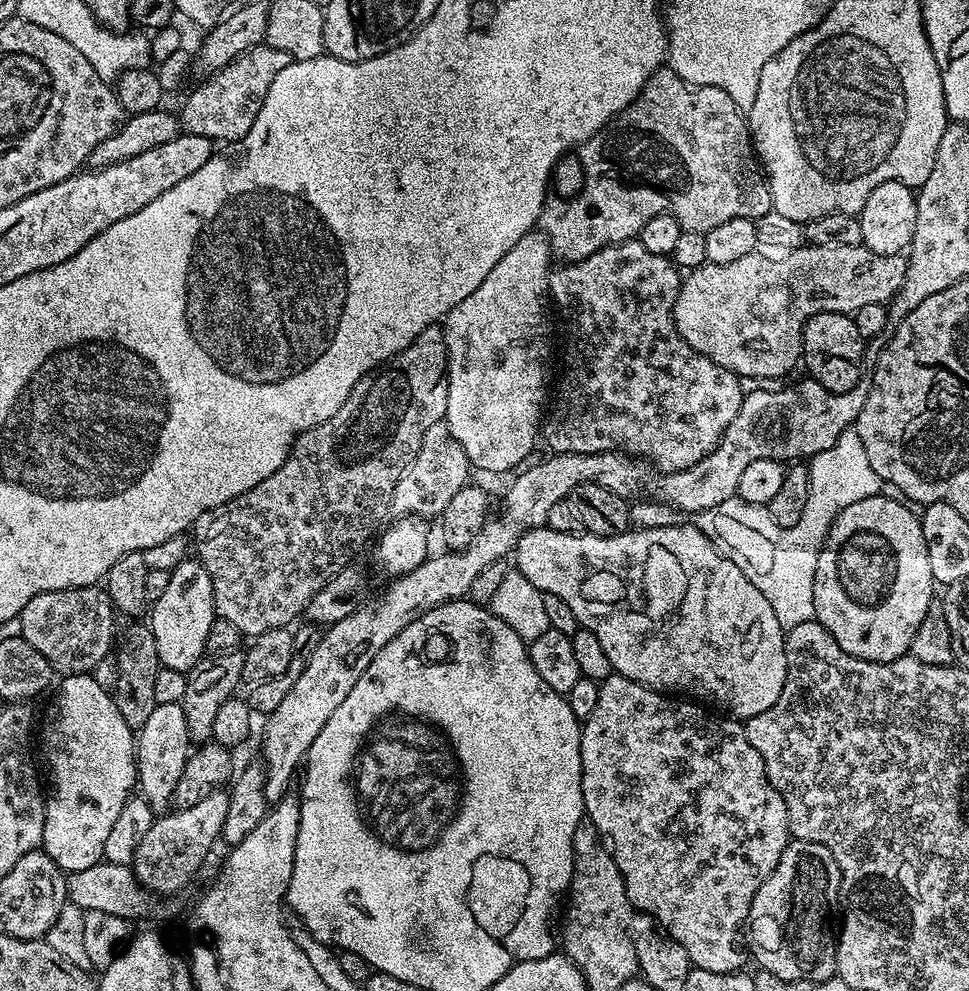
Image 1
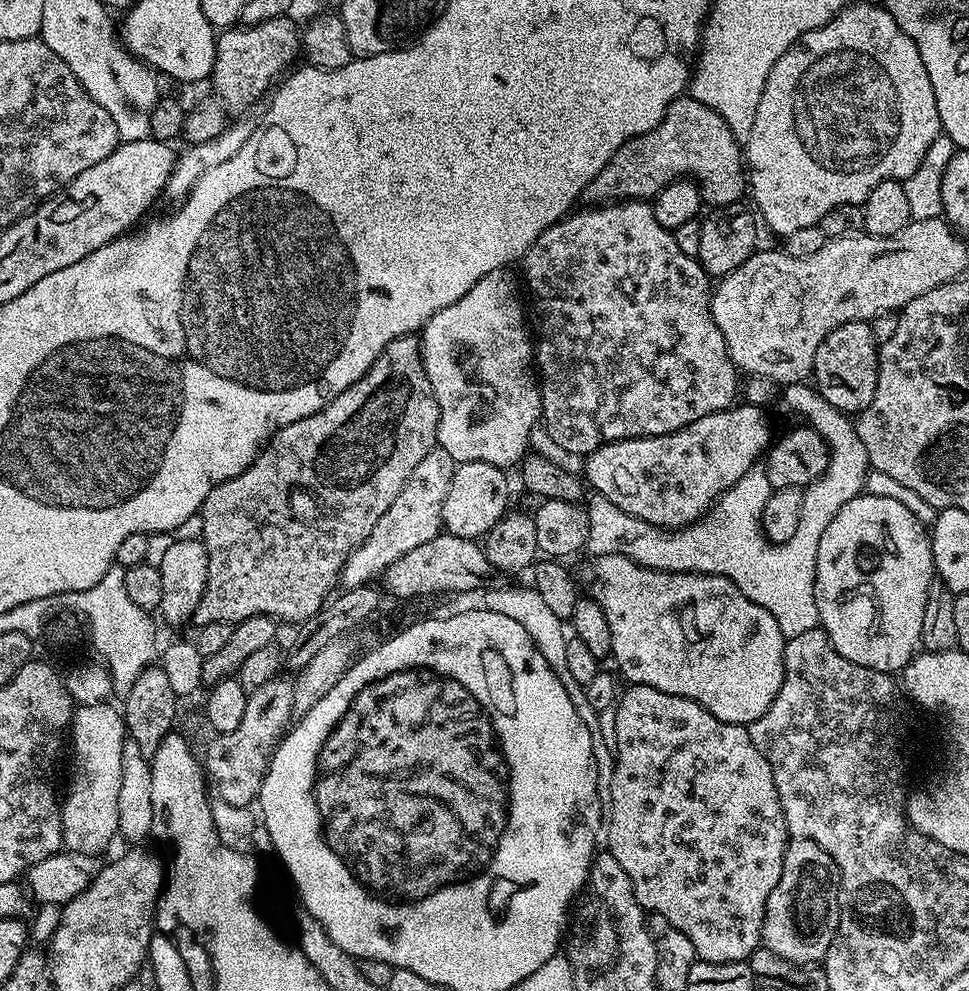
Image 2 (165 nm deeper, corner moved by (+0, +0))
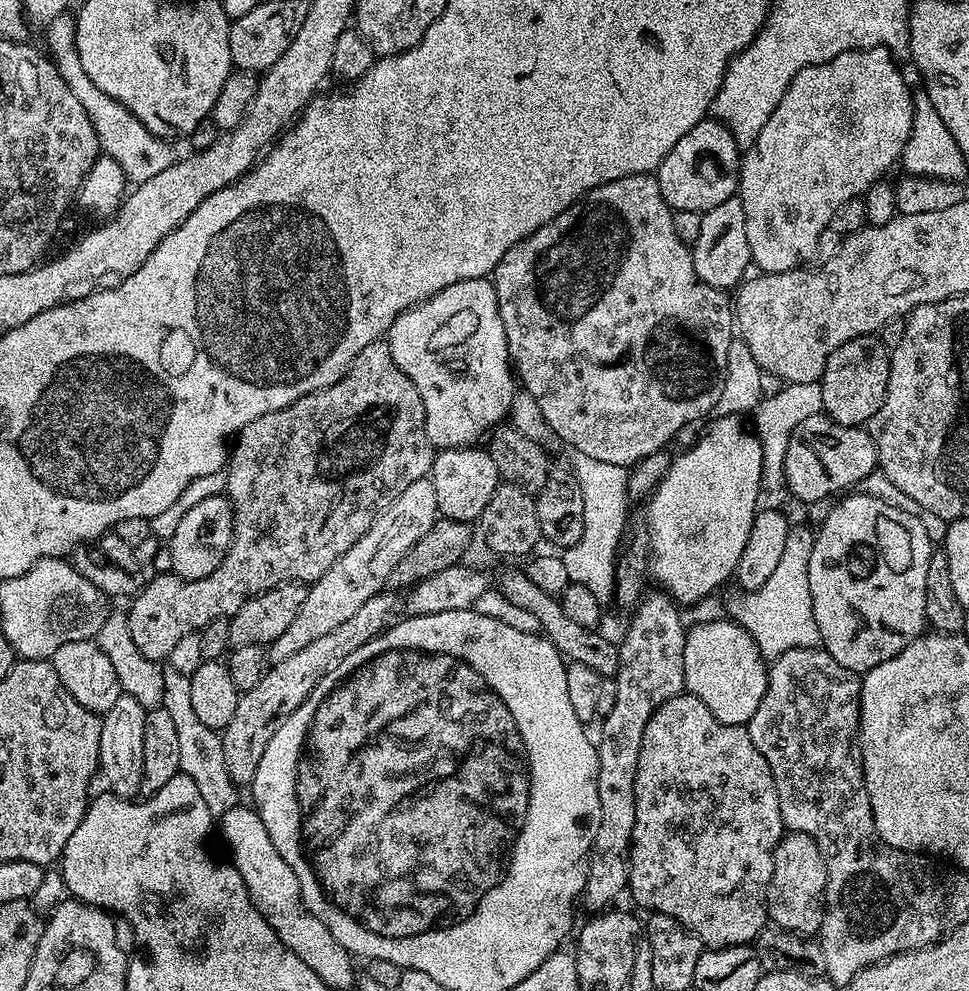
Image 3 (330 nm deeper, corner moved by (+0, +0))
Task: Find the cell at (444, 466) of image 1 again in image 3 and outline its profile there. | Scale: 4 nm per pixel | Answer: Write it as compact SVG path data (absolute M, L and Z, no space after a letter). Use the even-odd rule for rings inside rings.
M430 478L406 486L391 506L380 513L370 530L366 530L366 534L362 534L362 538L358 538L358 542L354 542L354 546L350 546L350 550L346 550L346 554L342 554L342 558L322 574L322 578L312 581L306 602L302 602L302 610L298 610L294 622L290 622L290 627L273 644L267 645L269 661L298 654L298 650L322 638L322 634L330 634L330 630L335 630L341 622L348 621L369 598L374 598L374 594L385 591L394 566L398 566L406 550L410 550L418 538L426 535L426 530L434 526L439 516L438 497L434 495L434 482Z

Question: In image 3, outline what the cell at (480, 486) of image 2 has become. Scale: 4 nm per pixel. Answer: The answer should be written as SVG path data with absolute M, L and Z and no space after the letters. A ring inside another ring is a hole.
M480 446L439 449L432 457L430 479L434 482L440 516L445 520L465 522L479 521L482 510L486 510L490 498L494 498L494 490L502 482L494 458Z

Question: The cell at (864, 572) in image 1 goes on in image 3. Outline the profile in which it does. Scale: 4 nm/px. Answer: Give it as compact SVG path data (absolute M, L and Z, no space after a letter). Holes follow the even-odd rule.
M848 494L843 498L837 499L832 509L828 512L828 517L824 520L820 532L815 533L816 541L810 550L810 570L808 571L808 596L814 606L814 622L818 622L818 634L820 635L820 644L825 652L838 662L838 666L846 666L846 670L857 674L863 674L870 671L874 666L886 662L886 658L894 658L910 642L914 642L925 631L926 621L926 566L930 566L930 558L934 551L934 544L927 537L926 529L919 516L911 516L910 513L899 509L898 506L888 505L886 501L878 497L868 497L861 494Z

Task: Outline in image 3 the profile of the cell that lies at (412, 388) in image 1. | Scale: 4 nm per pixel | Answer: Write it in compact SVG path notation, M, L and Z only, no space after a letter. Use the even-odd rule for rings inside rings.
M383 339L374 341L370 346L366 346L366 350L362 350L362 354L358 354L358 358L354 358L348 372L338 382L334 382L334 386L323 388L321 392L311 392L282 410L274 410L270 414L254 418L254 422L250 422L235 437L226 460L226 499L232 506L232 541L226 550L226 558L222 558L222 562L208 576L197 580L180 580L178 583L177 577L172 574L153 575L145 583L144 589L131 597L129 604L132 605L126 608L130 638L134 638L134 646L138 646L138 650L146 658L157 662L167 661L170 650L174 650L175 644L186 634L196 632L215 620L230 618L251 596L279 584L295 582L311 585L313 580L322 578L322 574L326 574L326 570L330 570L330 566L334 566L334 562L338 562L338 558L342 558L342 554L346 554L346 550L350 550L350 546L354 546L354 542L358 542L358 538L362 538L362 534L370 530L370 526L380 517L380 513L391 506L394 498L398 498L398 494L402 494L406 486L425 479L431 473L433 455L432 443L424 429L424 407L418 394L418 386L414 386L414 382L410 382L410 378L406 378L406 374L398 370L398 362L394 362L387 343Z

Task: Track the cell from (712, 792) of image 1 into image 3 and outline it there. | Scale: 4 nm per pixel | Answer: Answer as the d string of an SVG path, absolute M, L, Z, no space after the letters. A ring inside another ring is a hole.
M681 694L662 702L658 710L646 722L646 730L642 734L641 750L638 754L637 774L634 778L634 828L632 830L632 847L628 849L628 887L627 891L649 913L661 912L670 918L678 918L686 930L690 930L705 946L710 948L729 948L739 944L751 945L759 932L763 932L768 920L766 897L770 874L774 874L774 854L780 845L780 839L786 834L782 810L778 806L778 790L774 786L774 778L770 774L770 766L762 754L758 754L758 746L750 738L747 727L743 724L723 724L706 710L706 702L702 702L691 694Z

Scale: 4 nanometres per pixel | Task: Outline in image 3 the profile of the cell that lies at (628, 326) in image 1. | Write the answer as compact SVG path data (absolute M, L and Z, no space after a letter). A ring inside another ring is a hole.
M647 172L630 174L585 192L558 218L546 222L534 234L520 240L498 262L494 273L498 310L502 314L502 326L506 330L508 358L512 361L515 375L523 391L538 402L542 418L554 430L554 434L573 452L599 458L601 462L614 462L614 466L627 469L650 454L667 449L668 443L687 424L700 420L704 415L715 413L718 398L722 398L722 386L726 382L726 358L730 342L734 339L734 308L721 289L710 286L698 278L692 261L692 249L674 234L673 211L658 190L655 175Z

